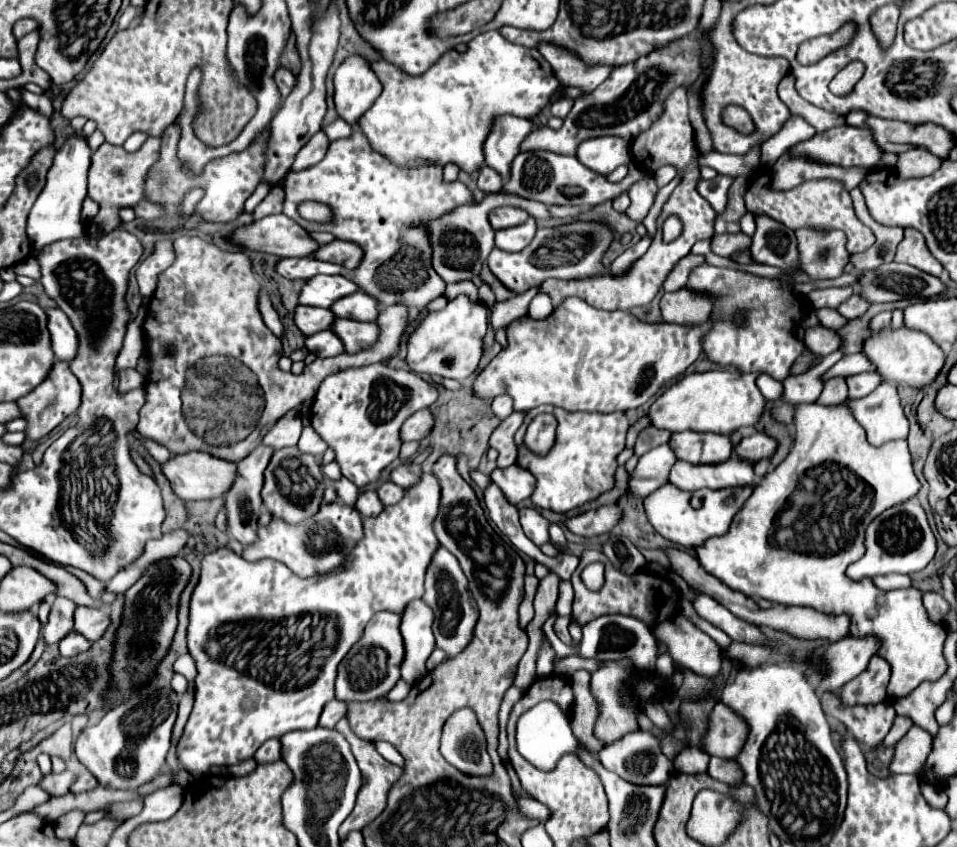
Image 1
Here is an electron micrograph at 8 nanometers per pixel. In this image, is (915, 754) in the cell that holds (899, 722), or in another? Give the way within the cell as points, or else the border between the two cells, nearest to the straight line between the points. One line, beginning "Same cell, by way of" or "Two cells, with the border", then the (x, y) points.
Two cells, with the border (893, 747), (906, 735), (910, 727), (914, 725)

